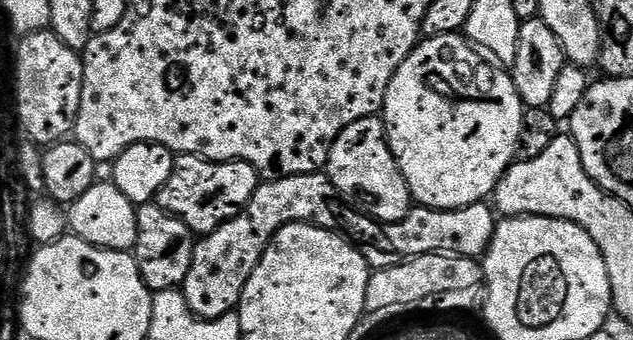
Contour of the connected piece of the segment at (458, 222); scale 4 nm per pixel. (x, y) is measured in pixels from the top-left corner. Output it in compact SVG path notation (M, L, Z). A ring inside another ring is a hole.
M324 171L308 172L298 176L279 176L266 179L258 183L251 202L235 218L223 222L213 232L204 233L194 243L191 270L187 270L187 278L183 291L187 298L187 306L204 320L217 320L223 314L234 311L240 305L241 295L247 286L247 278L255 274L255 266L259 266L261 255L267 250L269 240L288 224L314 224L320 228L330 228L333 232L340 232L346 240L351 241L363 254L370 269L390 268L399 266L404 260L414 260L426 254L443 254L444 256L484 257L489 249L491 238L495 234L499 220L494 209L488 203L472 204L466 208L427 208L414 207L402 220L394 224L383 224L358 212L352 204L346 202L340 195L335 194L333 184Z

